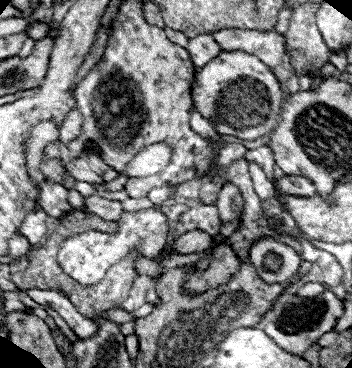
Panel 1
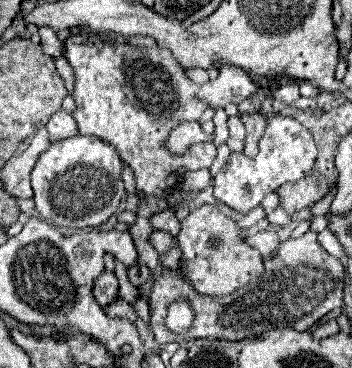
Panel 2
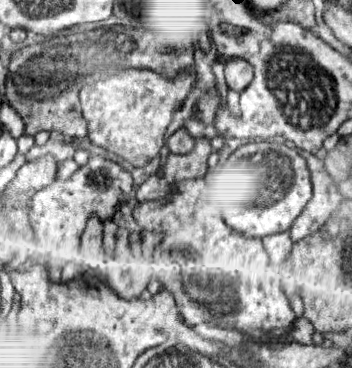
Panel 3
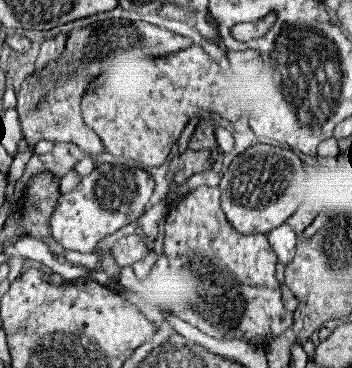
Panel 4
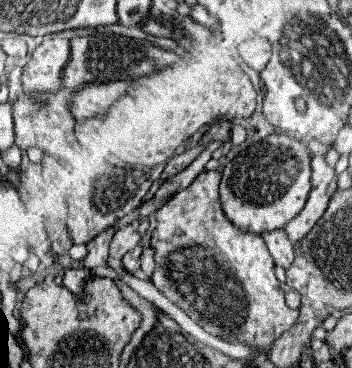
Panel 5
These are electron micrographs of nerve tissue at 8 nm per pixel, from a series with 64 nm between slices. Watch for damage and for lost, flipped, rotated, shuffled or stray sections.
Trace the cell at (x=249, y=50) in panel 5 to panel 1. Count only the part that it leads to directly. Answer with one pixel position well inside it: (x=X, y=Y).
(x=295, y=186)

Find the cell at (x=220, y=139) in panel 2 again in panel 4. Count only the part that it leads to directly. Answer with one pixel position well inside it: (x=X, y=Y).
(x=142, y=269)

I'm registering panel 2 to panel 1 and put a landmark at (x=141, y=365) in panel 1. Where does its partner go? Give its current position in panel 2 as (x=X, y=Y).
(x=336, y=265)

